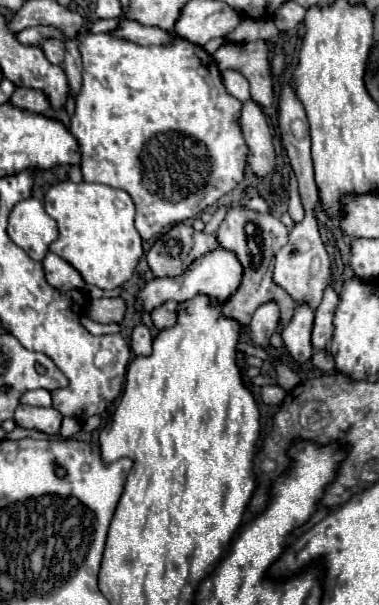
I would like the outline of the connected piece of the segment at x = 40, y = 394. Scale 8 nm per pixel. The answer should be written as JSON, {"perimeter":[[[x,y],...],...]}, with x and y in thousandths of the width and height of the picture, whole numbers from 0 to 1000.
{"perimeter":[[[92,643],[92,646],[66,646],[55,653],[55,666],[92,669],[92,673],[135,673],[135,650],[119,643]]]}

